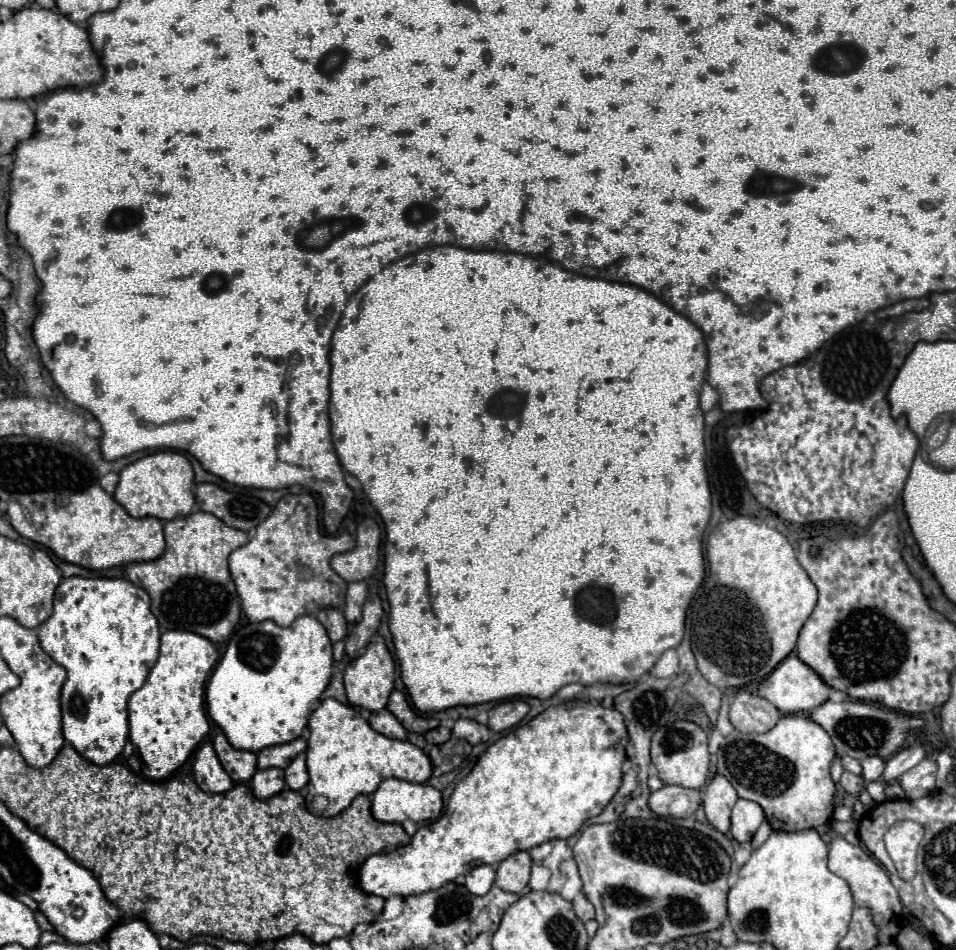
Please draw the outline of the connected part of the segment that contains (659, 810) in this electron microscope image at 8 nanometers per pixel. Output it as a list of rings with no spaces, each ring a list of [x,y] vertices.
[[[662,786],[650,796],[650,810],[658,816],[690,816],[702,804],[700,790],[684,786]]]

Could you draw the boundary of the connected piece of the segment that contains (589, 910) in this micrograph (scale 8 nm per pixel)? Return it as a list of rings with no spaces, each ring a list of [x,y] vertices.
[[[584,892],[576,894],[574,900],[572,900],[572,904],[574,904],[576,916],[578,916],[582,922],[588,922],[588,920],[594,918],[594,906],[588,902],[588,898],[584,896]]]

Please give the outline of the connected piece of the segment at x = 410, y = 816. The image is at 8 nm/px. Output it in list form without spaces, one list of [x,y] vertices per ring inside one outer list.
[[[386,778],[372,794],[372,816],[378,822],[424,822],[442,814],[442,794],[430,784]]]

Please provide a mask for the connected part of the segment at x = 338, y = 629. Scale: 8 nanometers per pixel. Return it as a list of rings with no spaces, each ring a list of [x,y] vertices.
[[[336,608],[320,610],[320,612],[316,612],[316,620],[326,628],[328,638],[332,642],[338,642],[338,640],[346,638],[346,620],[344,620],[340,610],[336,610]]]

